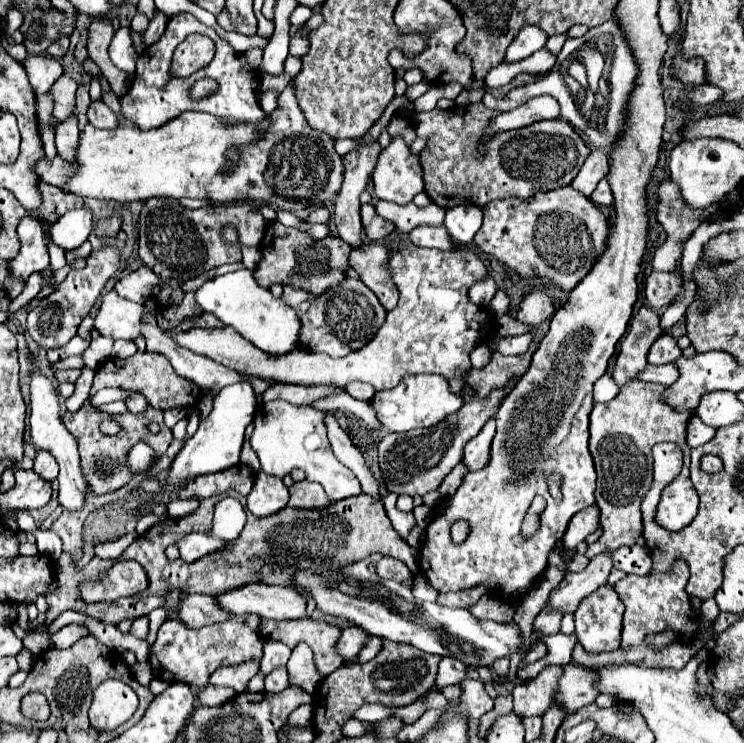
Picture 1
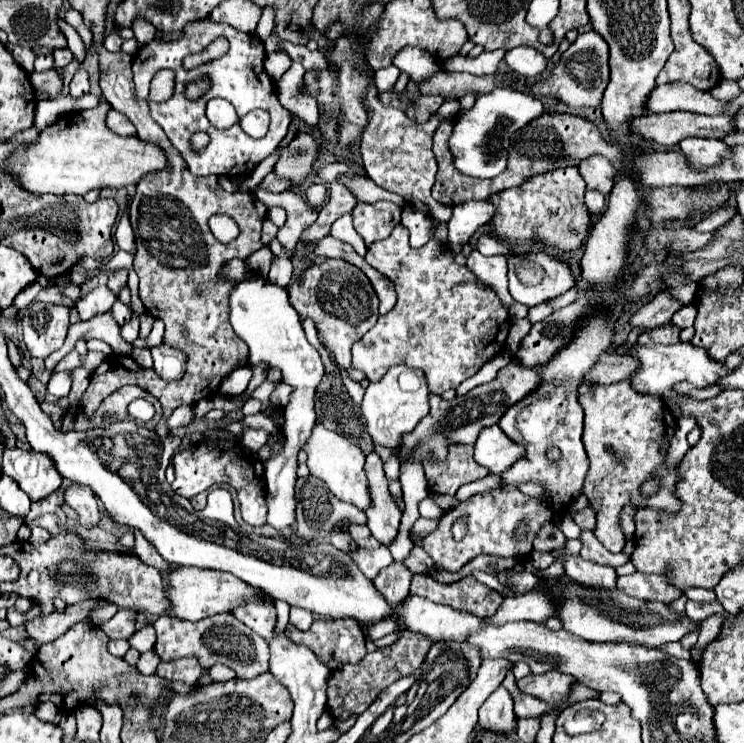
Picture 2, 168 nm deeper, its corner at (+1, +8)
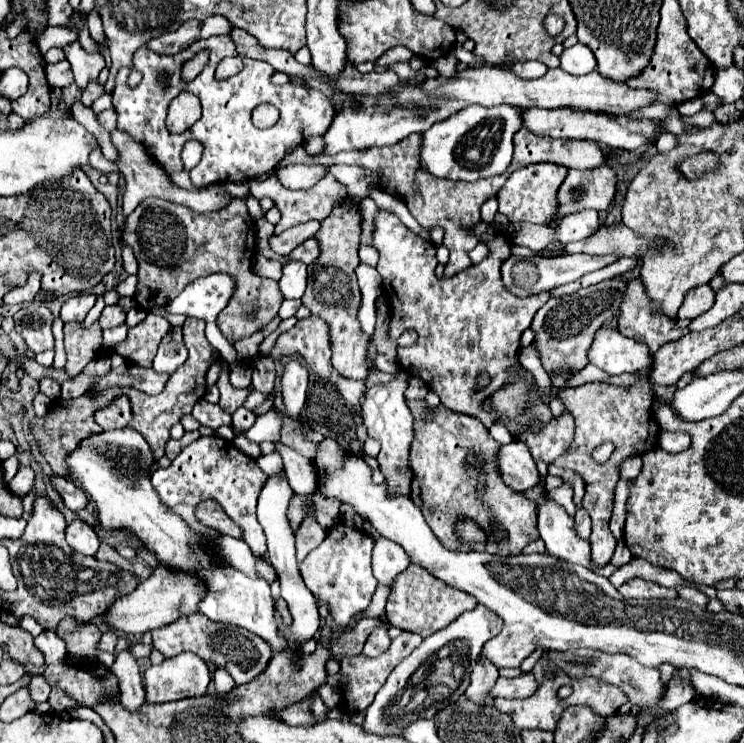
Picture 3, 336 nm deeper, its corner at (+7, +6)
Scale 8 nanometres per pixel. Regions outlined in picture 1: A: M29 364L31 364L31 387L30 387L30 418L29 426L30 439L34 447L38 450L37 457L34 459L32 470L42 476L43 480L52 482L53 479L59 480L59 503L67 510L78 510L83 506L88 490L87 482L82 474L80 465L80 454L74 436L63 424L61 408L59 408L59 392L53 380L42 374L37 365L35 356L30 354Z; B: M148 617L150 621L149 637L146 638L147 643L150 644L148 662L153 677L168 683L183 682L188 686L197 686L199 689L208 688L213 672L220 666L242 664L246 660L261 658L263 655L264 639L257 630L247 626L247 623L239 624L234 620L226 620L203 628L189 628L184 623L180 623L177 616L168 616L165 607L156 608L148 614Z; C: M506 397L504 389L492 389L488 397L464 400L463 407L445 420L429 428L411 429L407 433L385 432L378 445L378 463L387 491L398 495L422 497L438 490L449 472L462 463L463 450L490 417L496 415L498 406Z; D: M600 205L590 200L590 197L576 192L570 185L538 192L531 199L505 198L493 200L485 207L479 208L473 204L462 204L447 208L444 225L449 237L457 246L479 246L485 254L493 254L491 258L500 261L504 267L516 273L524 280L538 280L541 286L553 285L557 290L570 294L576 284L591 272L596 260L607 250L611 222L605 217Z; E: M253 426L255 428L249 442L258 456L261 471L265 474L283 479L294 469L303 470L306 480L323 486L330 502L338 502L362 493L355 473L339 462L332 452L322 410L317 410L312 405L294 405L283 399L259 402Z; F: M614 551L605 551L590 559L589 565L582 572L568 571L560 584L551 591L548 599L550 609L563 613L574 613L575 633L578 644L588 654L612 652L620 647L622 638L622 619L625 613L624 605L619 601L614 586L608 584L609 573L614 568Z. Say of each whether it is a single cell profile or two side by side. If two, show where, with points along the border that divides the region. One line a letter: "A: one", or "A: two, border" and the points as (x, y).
A: two, border (38, 450), (40, 448), (45, 449), (54, 457), (57, 465), (56, 478)
B: two, border (169, 616), (156, 631), (154, 642), (150, 645)
C: one
D: two, border (482, 209), (481, 225), (473, 238), (473, 244)
E: one
F: two, border (607, 584), (605, 583), (589, 593), (578, 604), (575, 612)

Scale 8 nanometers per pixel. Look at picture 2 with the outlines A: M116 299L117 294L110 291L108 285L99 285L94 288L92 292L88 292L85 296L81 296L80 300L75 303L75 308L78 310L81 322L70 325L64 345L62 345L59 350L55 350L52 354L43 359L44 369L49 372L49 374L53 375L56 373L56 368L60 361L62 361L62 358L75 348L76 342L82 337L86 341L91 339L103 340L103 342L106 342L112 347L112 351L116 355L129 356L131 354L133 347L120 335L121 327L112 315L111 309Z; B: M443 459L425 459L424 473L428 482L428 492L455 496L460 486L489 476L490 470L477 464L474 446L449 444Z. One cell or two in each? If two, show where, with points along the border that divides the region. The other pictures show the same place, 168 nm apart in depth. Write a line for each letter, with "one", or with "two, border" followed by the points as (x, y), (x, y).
A: two, border (110, 311), (98, 313), (89, 319), (81, 321)
B: one

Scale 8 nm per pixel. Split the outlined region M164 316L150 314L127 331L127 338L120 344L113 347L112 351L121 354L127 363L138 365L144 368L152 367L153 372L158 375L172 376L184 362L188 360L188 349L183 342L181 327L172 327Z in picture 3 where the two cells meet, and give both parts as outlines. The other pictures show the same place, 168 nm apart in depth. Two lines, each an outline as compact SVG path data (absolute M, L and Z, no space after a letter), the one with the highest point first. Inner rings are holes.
M150 314L127 331L127 338L113 347L112 351L121 354L127 363L144 368L153 366L158 347L172 326L164 316Z
M172 327L160 342L153 361L153 372L170 377L184 365L188 357L189 353L183 342L181 327Z

